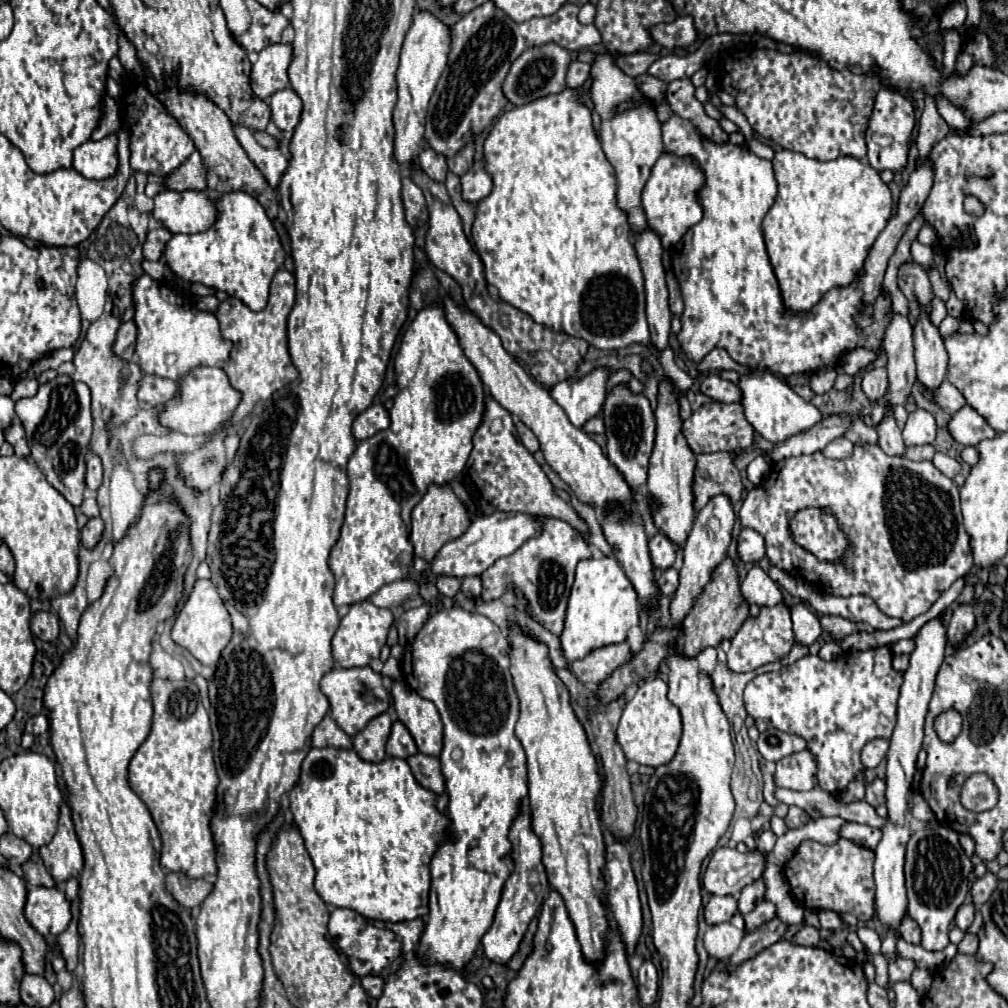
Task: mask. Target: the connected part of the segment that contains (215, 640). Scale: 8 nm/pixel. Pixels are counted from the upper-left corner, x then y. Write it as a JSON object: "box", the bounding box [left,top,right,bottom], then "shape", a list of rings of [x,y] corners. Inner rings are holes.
{"box":[172,579,232,665],"shape":[[[198,579],[194,585],[194,591],[190,593],[186,605],[182,607],[174,627],[172,627],[172,639],[188,649],[202,665],[216,665],[220,659],[222,649],[232,639],[232,621],[224,607],[224,601],[220,599],[214,583],[210,579]]]}

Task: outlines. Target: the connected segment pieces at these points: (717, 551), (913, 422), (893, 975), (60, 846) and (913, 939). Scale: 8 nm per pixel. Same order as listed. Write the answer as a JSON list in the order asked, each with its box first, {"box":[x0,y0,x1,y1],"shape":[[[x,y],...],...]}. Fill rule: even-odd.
[{"box":[670,495,734,627],"shape":[[[724,495],[712,497],[712,501],[704,509],[700,509],[698,517],[694,519],[694,527],[692,527],[692,531],[690,531],[690,535],[686,539],[684,551],[682,551],[684,553],[684,565],[680,569],[680,587],[676,589],[676,593],[672,597],[672,603],[670,603],[670,615],[672,615],[674,627],[680,627],[684,617],[690,613],[696,597],[702,593],[702,589],[710,581],[712,571],[716,569],[718,563],[724,561],[728,545],[730,545],[730,539],[732,539],[732,527],[734,527],[734,509],[732,509],[730,501],[728,501],[728,497],[724,497]],[[712,517],[718,523],[716,529],[708,527],[708,521]]]},{"box":[902,408,936,445],"shape":[[[918,408],[908,415],[906,427],[902,431],[906,445],[926,445],[936,439],[936,421],[929,412]]]},{"box":[888,957,916,983],"shape":[[[898,957],[896,961],[892,961],[892,963],[888,965],[888,977],[890,977],[890,983],[910,981],[910,975],[912,975],[914,967],[916,967],[916,965],[914,965],[914,961]]]},{"box":[40,789,84,885],"shape":[[[62,789],[62,793],[64,793],[64,803],[60,807],[58,831],[56,831],[52,843],[40,847],[40,857],[42,857],[48,873],[54,877],[56,885],[66,883],[70,877],[78,877],[84,867],[82,849],[80,849],[78,837],[74,833],[70,807],[66,803],[68,791]]]},{"box":[898,917,920,945],"shape":[[[906,917],[898,929],[900,937],[912,945],[918,945],[920,943],[920,927],[916,925],[916,921],[912,921],[910,917]]]}]

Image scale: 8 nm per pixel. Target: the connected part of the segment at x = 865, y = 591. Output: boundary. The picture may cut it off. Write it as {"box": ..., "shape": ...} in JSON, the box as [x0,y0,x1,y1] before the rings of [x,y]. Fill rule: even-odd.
{"box":[740,445,974,621],"shape":[[[856,445],[848,459],[828,459],[820,451],[812,455],[788,457],[772,463],[766,481],[754,487],[740,507],[742,527],[752,527],[766,539],[766,557],[786,573],[798,573],[808,583],[818,585],[830,595],[866,595],[874,599],[878,609],[888,617],[912,621],[926,613],[934,601],[958,579],[974,567],[968,533],[962,525],[958,487],[952,479],[942,475],[932,461],[910,461],[906,457],[888,457],[878,445]],[[816,507],[832,513],[840,529],[848,537],[848,549],[838,561],[820,561],[816,555],[798,545],[790,531],[790,521],[796,511]]]}

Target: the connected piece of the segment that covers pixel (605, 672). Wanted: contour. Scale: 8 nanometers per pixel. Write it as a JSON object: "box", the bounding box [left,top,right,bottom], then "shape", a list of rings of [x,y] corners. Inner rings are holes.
{"box":[572,641,630,683],"shape":[[[628,641],[598,647],[598,649],[590,651],[586,657],[574,661],[572,673],[582,683],[600,683],[600,681],[608,679],[620,665],[624,665],[628,661],[628,657],[630,657]]]}

